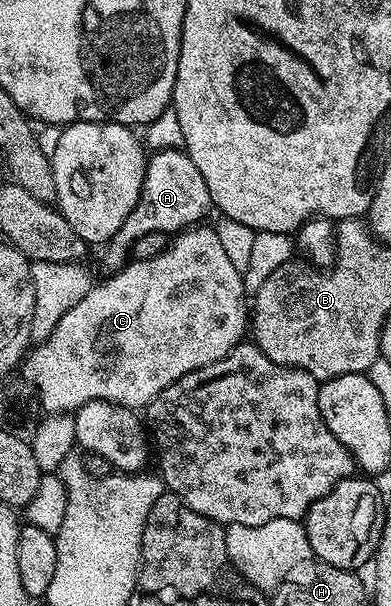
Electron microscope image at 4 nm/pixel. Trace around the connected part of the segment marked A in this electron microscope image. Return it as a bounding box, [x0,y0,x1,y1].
[102,148,211,273]

